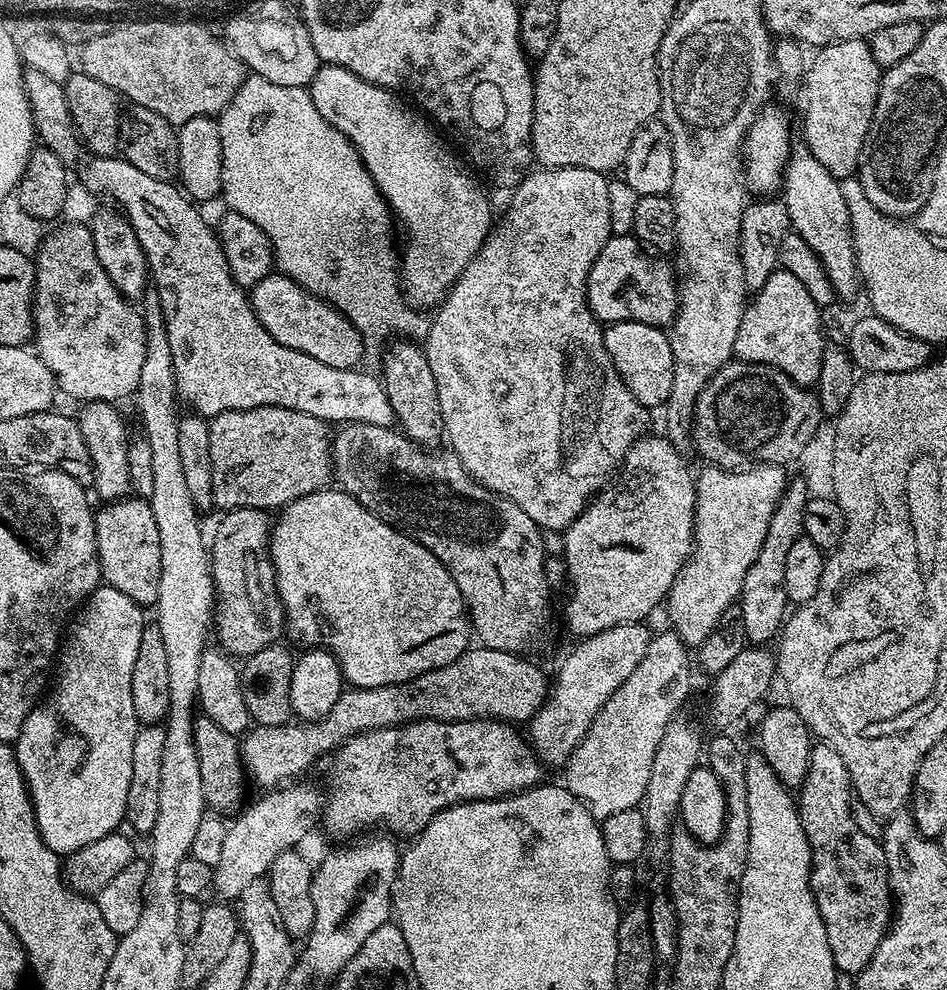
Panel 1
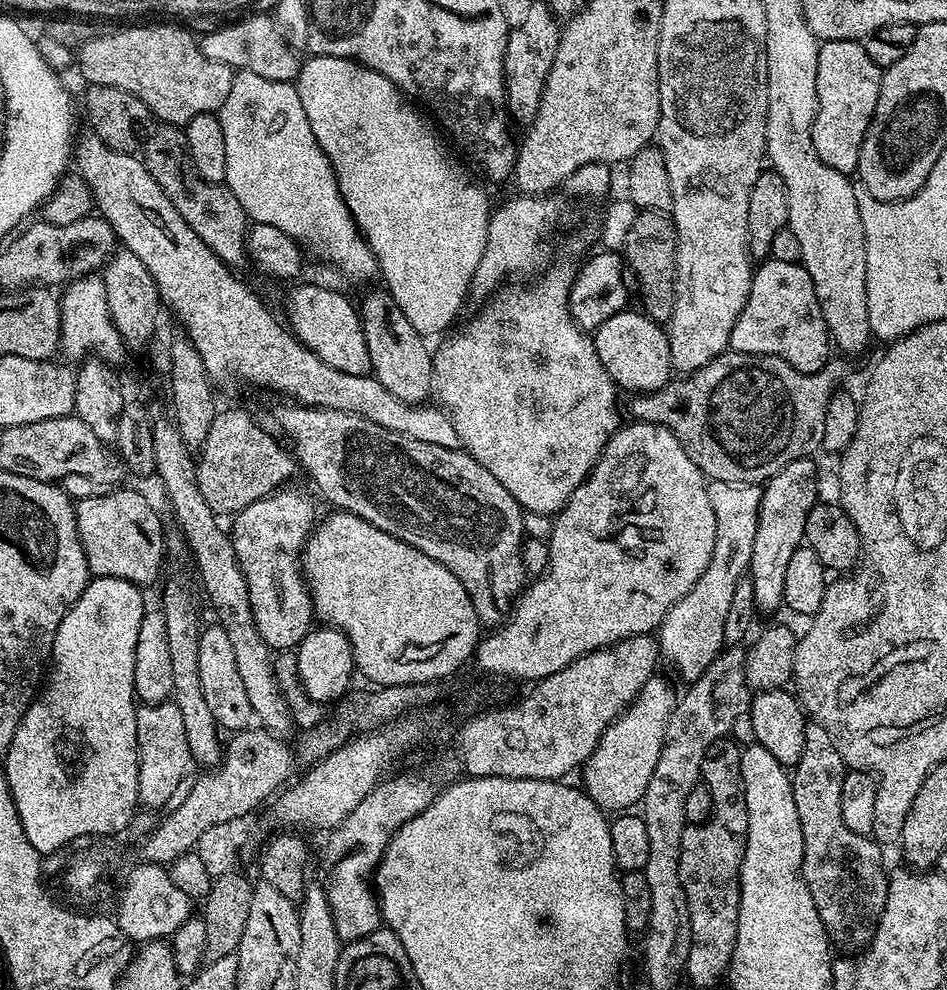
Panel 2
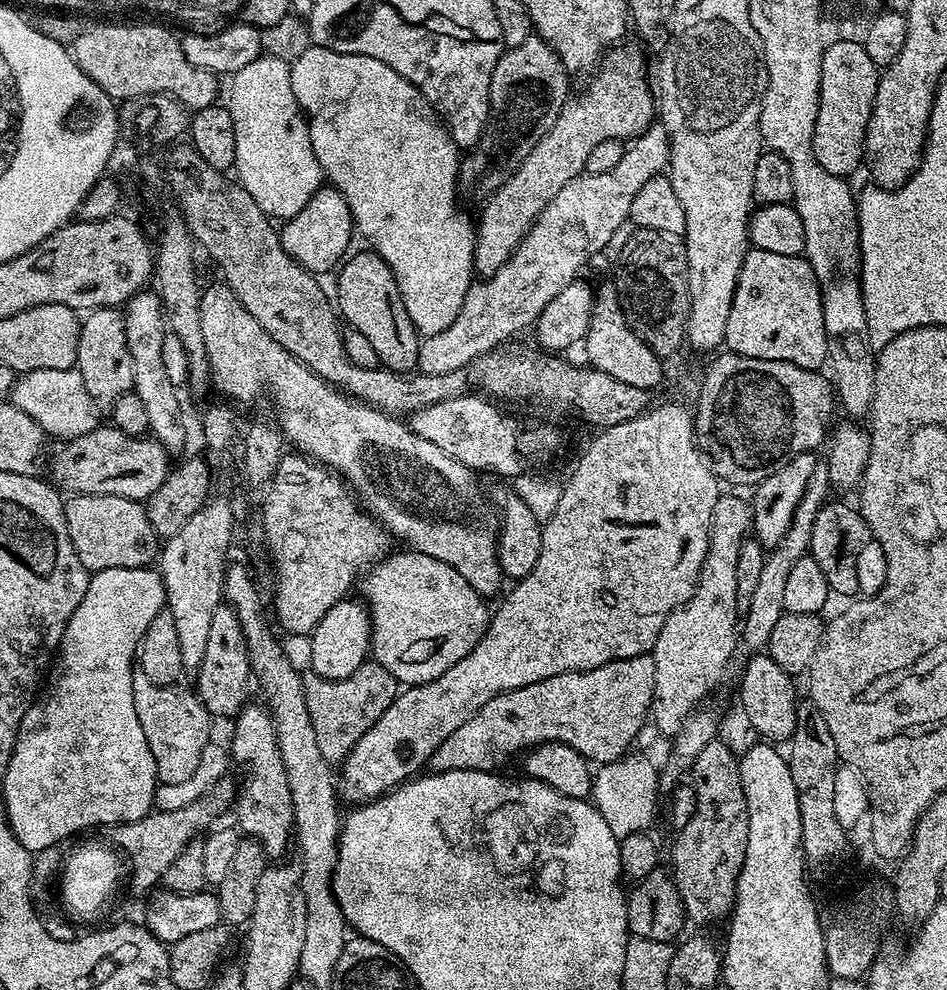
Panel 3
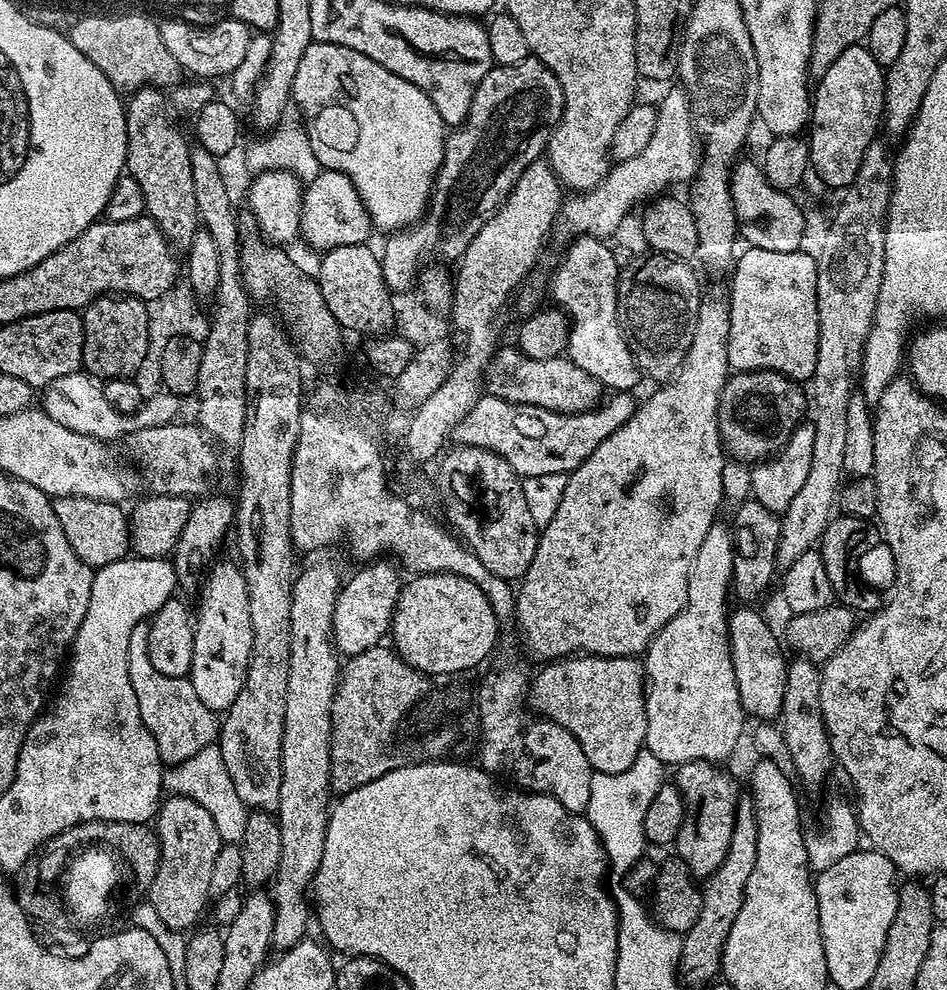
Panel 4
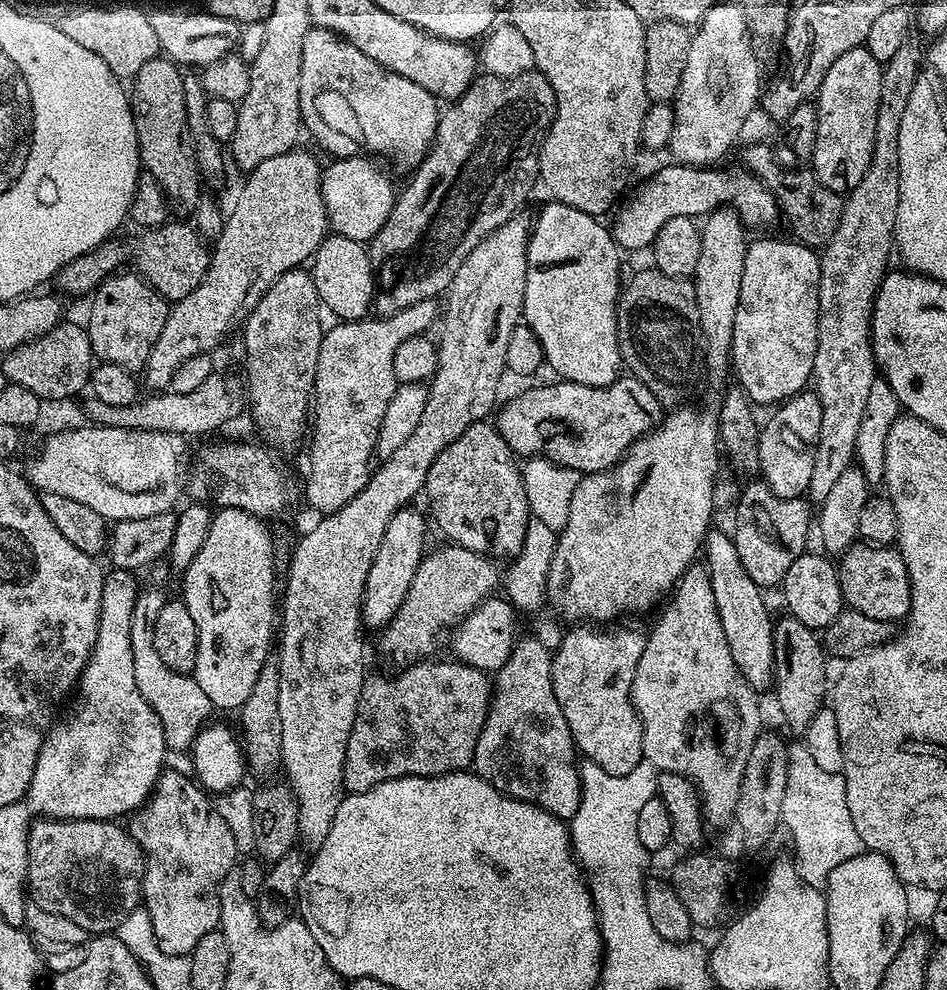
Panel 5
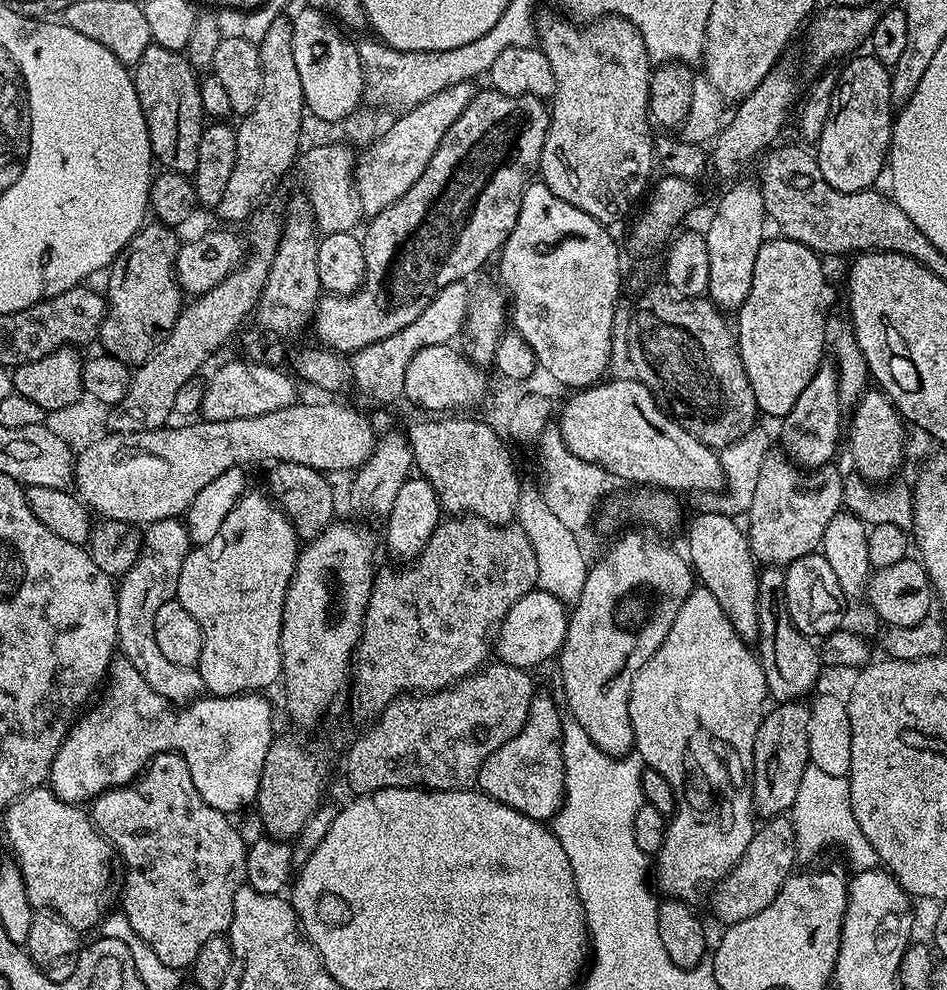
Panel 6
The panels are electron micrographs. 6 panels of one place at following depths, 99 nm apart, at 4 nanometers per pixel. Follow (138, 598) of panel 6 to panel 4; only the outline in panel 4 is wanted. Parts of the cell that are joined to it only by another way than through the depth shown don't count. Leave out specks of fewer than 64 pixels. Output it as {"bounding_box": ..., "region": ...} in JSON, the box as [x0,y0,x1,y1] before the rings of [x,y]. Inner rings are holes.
{"bounding_box":[126,623,217,765],"region":[[[147,623],[134,626],[134,631],[130,634],[130,650],[126,650],[126,670],[130,674],[130,686],[134,686],[134,698],[138,698],[138,714],[142,714],[146,730],[154,734],[158,754],[165,765],[186,762],[204,746],[217,743],[217,713],[212,712],[210,706],[202,702],[202,698],[198,698],[191,679],[188,676],[171,676],[154,670],[148,649]]]}

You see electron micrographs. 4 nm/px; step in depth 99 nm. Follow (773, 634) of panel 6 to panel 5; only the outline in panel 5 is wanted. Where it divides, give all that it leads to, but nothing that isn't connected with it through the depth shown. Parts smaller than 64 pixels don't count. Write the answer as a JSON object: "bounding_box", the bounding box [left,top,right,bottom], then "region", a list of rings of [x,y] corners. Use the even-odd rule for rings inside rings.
{"bounding_box":[772,614,830,734],"region":[[[784,614],[781,620],[775,621],[772,633],[774,634],[774,670],[772,682],[776,692],[776,704],[780,707],[780,716],[793,728],[797,734],[806,732],[811,719],[818,714],[820,708],[825,707],[826,697],[830,692],[830,676],[828,680],[828,660],[826,649],[821,637],[813,629],[807,628],[798,622],[791,614]]]}

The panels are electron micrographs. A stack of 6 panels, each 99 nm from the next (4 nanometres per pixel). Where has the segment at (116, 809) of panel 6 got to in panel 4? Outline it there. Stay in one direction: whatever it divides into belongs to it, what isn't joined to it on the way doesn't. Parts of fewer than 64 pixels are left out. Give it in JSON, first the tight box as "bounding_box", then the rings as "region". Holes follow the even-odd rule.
{"bounding_box":[146,795,222,930],"region":[[[169,795],[167,799],[165,804],[163,801],[159,805],[154,817],[154,831],[160,840],[160,861],[154,874],[154,882],[148,888],[146,900],[154,906],[154,910],[158,910],[167,928],[192,930],[201,923],[200,915],[213,895],[210,877],[222,841],[218,828],[205,807],[192,798],[180,795]]]}

